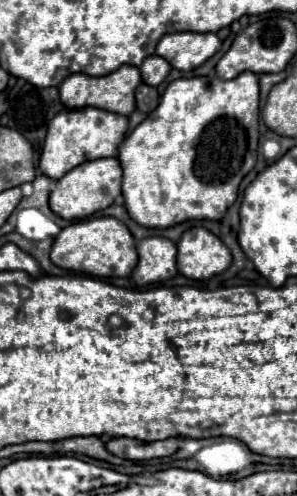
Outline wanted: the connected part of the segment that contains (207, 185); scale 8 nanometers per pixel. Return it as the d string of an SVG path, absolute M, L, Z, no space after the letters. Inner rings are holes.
M245 71L235 79L191 77L167 85L155 111L143 119L123 141L119 161L123 167L125 207L139 225L151 229L173 227L183 221L219 221L237 199L241 179L255 167L259 143L259 79Z

